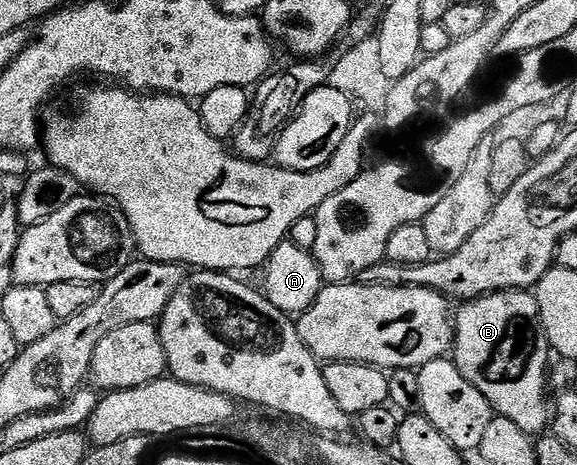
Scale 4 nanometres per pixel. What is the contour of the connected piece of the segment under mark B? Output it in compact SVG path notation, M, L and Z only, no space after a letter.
M534 291L494 292L460 308L463 309L460 312L458 309L453 316L453 359L457 370L485 394L494 415L509 418L509 422L532 438L546 433L553 420L549 396L547 400L549 349Z

